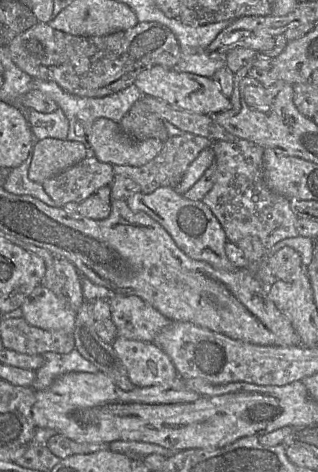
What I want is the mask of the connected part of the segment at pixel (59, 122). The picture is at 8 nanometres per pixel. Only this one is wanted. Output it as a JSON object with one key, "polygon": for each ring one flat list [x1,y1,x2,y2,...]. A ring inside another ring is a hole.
{"polygon":[[61,108,52,113,40,113,30,109,29,126,37,140,45,138,66,140,69,131,69,121]]}

